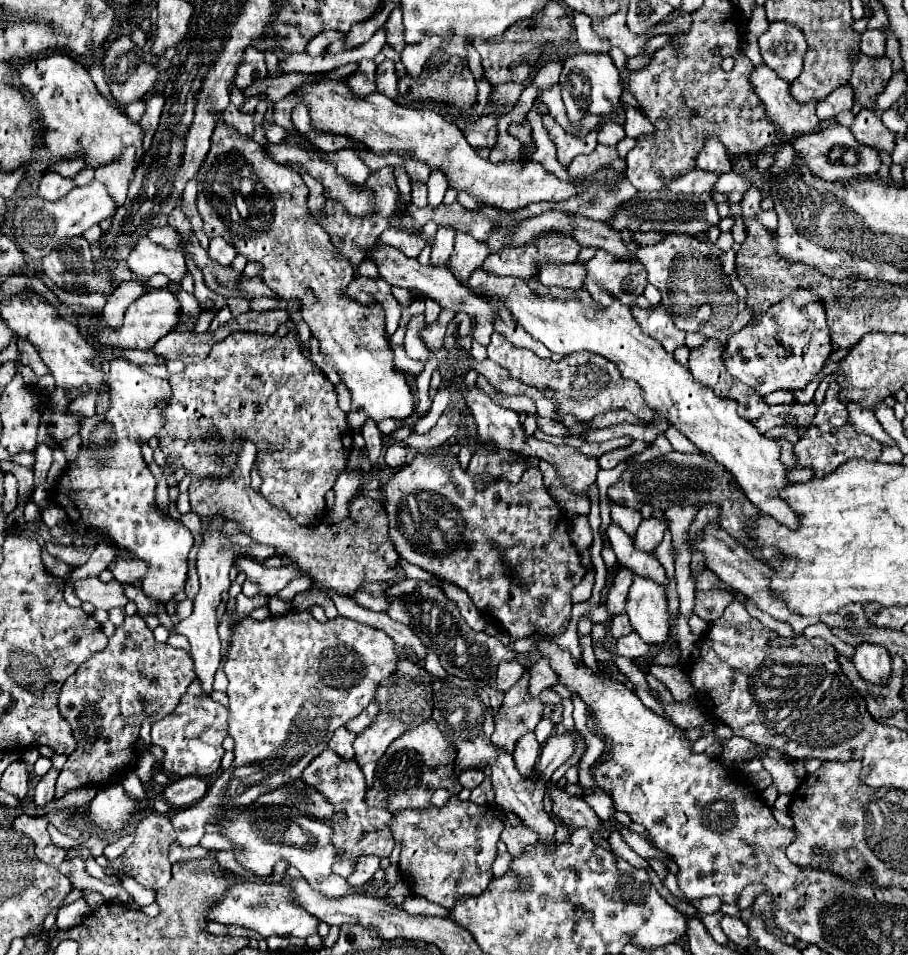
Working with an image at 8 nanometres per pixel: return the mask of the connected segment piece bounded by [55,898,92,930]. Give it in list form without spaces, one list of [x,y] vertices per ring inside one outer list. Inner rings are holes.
[[[83,898],[60,908],[56,916],[56,928],[65,930],[71,926],[79,925],[82,919],[91,913],[91,910],[86,902],[83,903]]]

